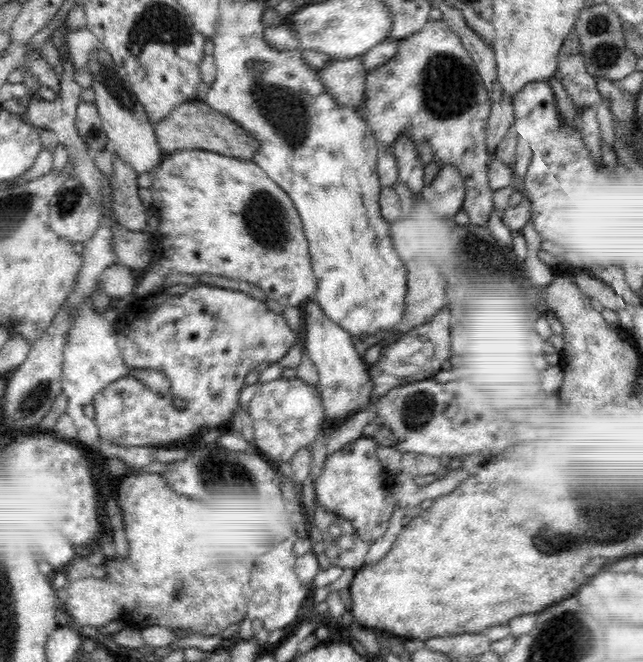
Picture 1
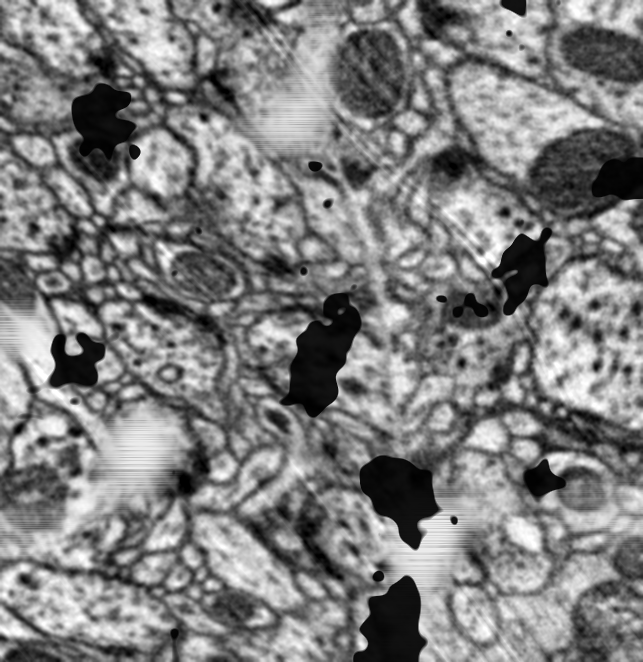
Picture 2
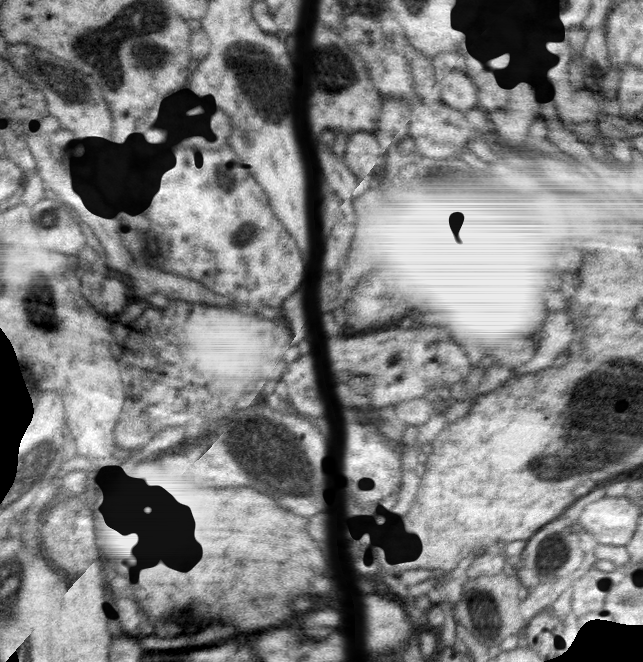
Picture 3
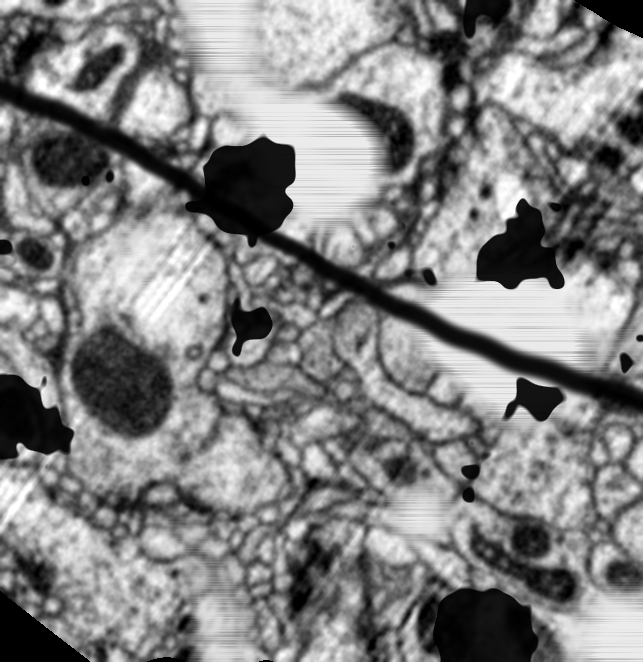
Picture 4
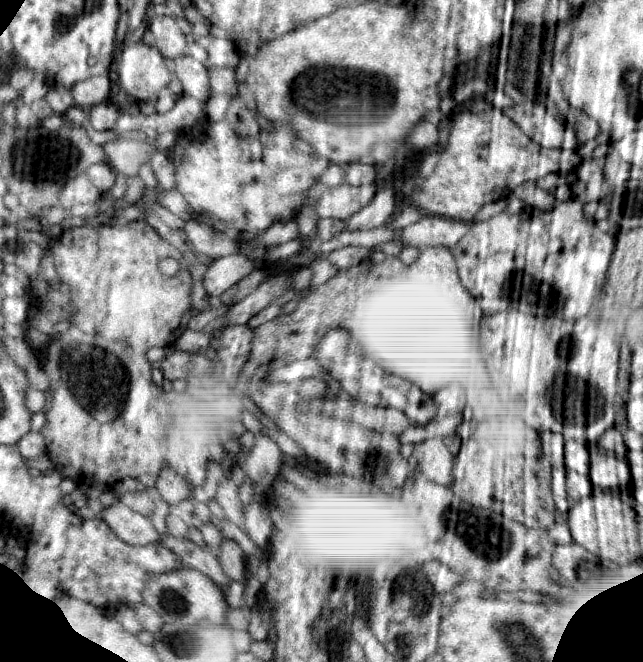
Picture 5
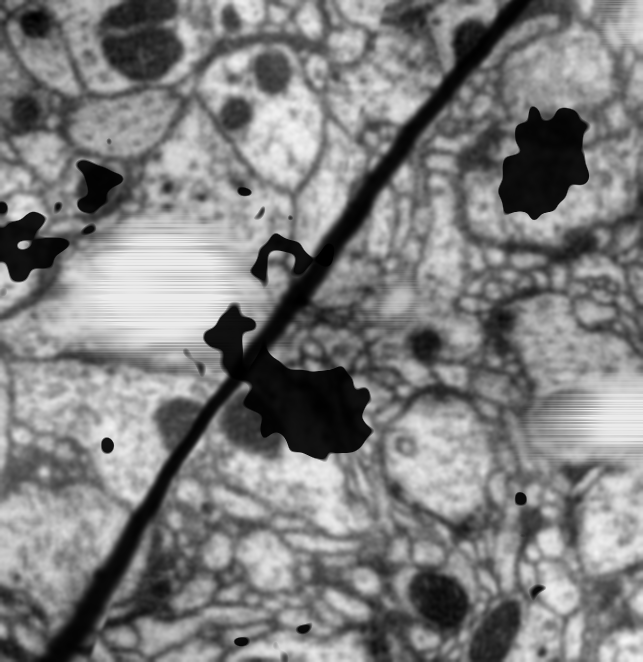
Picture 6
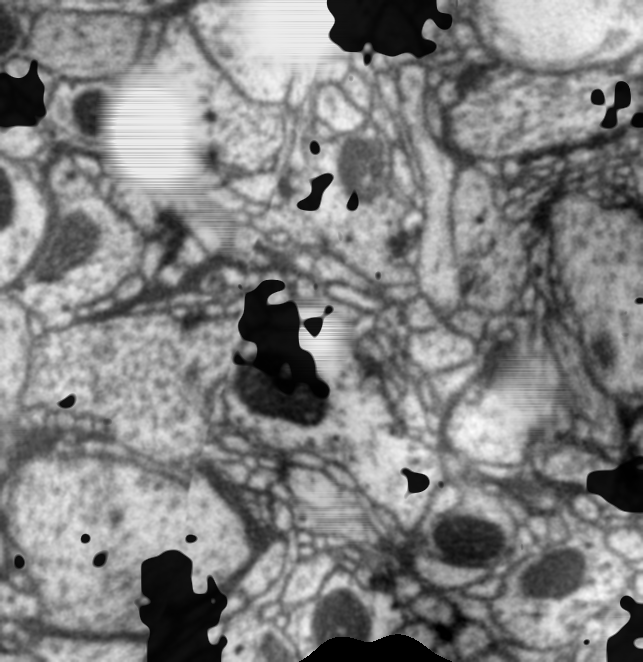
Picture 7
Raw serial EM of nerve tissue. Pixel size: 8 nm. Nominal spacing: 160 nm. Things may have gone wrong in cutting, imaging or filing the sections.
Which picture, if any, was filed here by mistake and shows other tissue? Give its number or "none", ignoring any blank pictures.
2

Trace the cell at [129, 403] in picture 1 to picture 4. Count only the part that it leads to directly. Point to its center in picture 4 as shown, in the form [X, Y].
[492, 194]

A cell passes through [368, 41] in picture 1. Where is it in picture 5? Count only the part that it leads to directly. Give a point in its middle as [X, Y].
[606, 471]

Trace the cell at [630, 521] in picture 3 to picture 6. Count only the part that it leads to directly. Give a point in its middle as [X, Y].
[555, 586]

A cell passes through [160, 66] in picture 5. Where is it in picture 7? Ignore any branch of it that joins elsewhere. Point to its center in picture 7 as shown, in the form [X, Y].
[317, 489]

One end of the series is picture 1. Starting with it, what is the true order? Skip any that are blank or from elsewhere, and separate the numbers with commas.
1, 3, 4, 5, 6, 7

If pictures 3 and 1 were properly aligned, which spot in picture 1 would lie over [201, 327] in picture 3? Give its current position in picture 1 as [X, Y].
[209, 305]

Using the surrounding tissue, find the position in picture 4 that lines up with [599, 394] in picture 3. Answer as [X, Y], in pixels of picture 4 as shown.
[146, 385]

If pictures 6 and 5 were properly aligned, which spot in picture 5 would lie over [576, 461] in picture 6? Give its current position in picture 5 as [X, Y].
[66, 366]

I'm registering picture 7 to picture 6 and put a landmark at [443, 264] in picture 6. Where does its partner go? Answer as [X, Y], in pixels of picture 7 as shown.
[471, 187]

